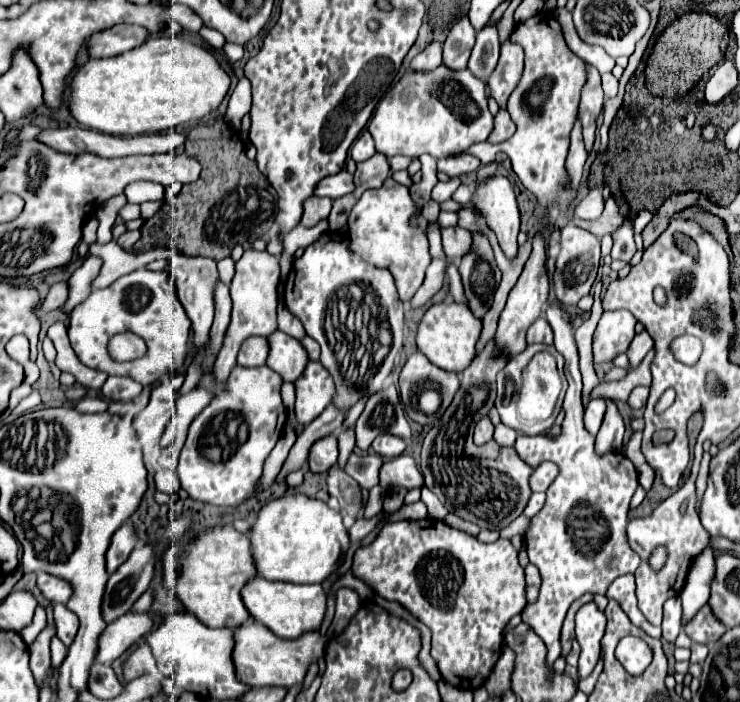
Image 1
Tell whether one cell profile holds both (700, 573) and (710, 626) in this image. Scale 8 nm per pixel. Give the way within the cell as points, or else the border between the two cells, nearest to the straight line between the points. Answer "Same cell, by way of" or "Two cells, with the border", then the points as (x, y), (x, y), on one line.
Two cells, with the border (683, 626), (686, 626), (689, 622), (692, 622), (692, 619), (696, 616), (698, 611), (700, 611), (700, 609), (708, 602)

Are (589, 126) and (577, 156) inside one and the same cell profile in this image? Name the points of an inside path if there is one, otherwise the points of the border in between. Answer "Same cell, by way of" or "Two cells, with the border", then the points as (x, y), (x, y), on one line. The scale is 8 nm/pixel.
Two cells, with the border (577, 120), (580, 120), (582, 122), (583, 140), (588, 154)

